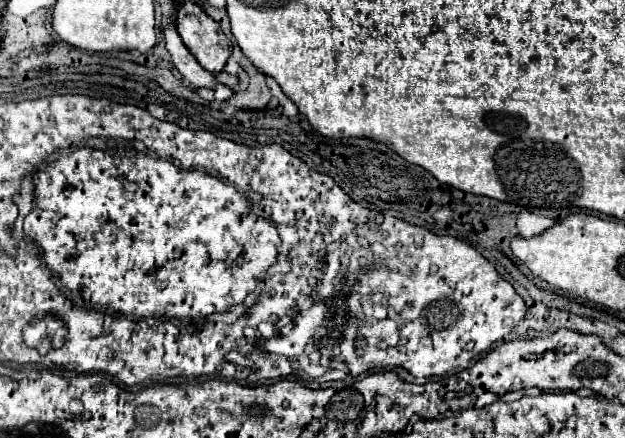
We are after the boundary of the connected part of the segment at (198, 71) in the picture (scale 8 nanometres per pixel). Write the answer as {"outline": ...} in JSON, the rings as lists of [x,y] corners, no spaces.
{"outline":[[[170,21],[164,29],[164,41],[166,41],[166,49],[170,51],[172,63],[176,65],[176,69],[180,71],[180,75],[192,85],[192,87],[210,87],[214,89],[218,85],[214,73],[206,71],[196,59],[194,55],[188,51],[188,47],[182,43],[178,31],[174,29],[174,21]]]}

